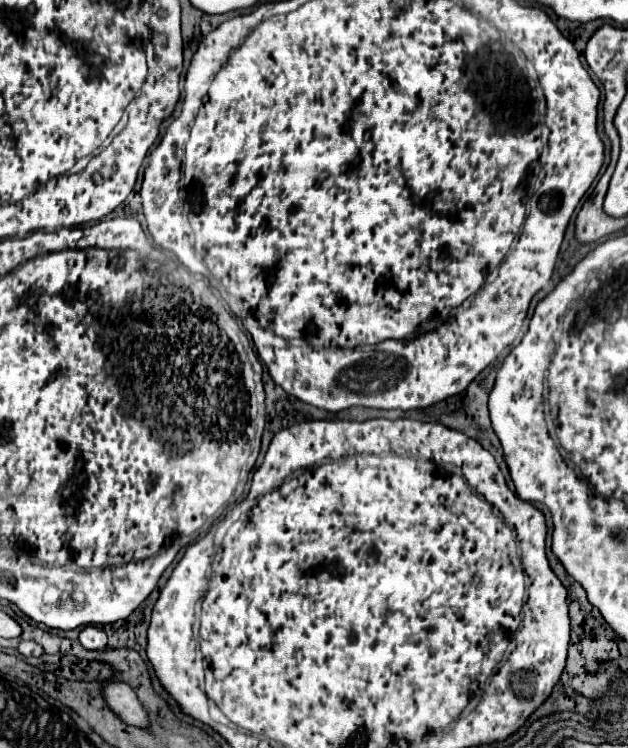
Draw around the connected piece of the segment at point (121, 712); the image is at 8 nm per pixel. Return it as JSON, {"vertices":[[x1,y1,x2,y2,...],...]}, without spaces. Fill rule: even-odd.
{"vertices":[[111,680,103,686,103,700,105,704,111,708,111,712,115,712,121,722,137,726,137,728,149,728,149,718,147,712,143,708,143,704,139,702,135,690,119,680]]}

